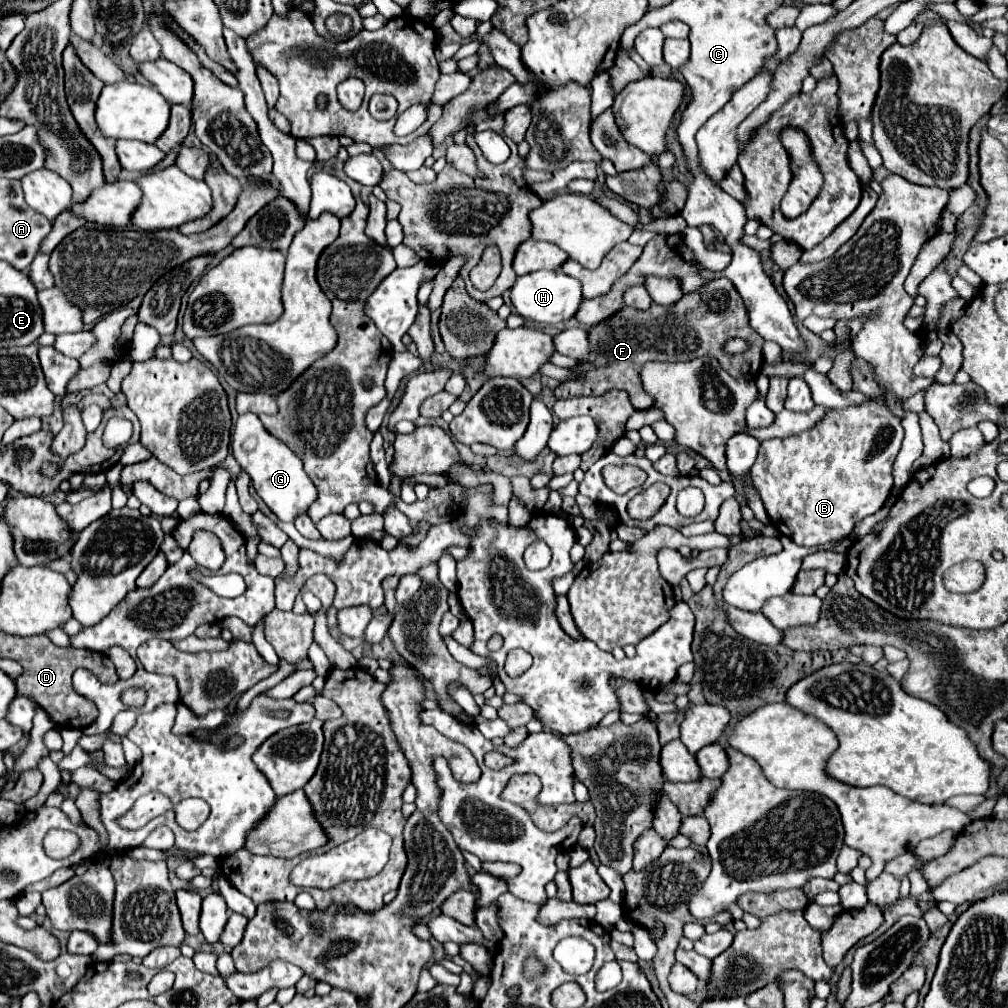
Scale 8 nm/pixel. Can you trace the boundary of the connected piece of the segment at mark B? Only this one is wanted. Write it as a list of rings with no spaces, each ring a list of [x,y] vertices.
[[[868,397],[866,403],[846,407],[846,409],[828,409],[826,419],[802,435],[792,435],[788,439],[770,439],[760,445],[758,459],[750,467],[752,485],[764,501],[772,525],[802,547],[816,547],[832,539],[840,539],[852,533],[852,527],[882,509],[884,501],[892,489],[892,463],[900,451],[904,439],[904,429],[900,417],[892,413],[886,401],[878,397]]]

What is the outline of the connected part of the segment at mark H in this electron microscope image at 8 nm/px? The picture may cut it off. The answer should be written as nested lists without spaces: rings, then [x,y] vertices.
[[[560,269],[554,271],[534,271],[530,275],[522,275],[514,281],[512,289],[510,289],[510,299],[512,305],[516,307],[518,315],[522,315],[524,319],[530,319],[534,323],[560,323],[570,319],[580,301],[582,301],[582,291],[580,291],[580,281],[564,275]]]

